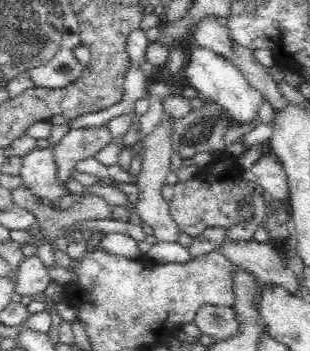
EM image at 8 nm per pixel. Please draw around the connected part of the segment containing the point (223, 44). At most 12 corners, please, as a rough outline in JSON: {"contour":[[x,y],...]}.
{"contour":[[205,16],[193,28],[193,41],[229,59],[227,17]]}

